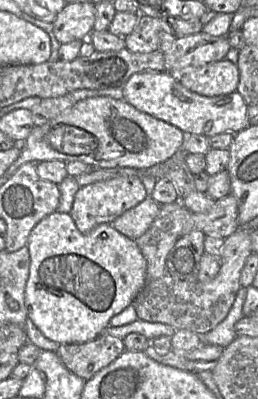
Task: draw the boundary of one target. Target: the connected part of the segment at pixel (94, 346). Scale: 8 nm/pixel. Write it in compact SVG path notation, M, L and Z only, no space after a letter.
M100 335L83 344L60 344L55 353L69 371L88 381L124 350L122 339L111 335Z

